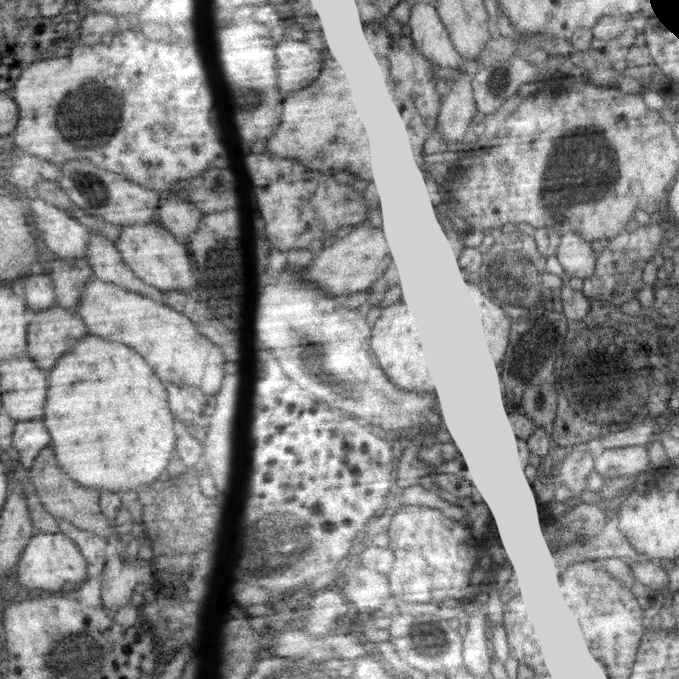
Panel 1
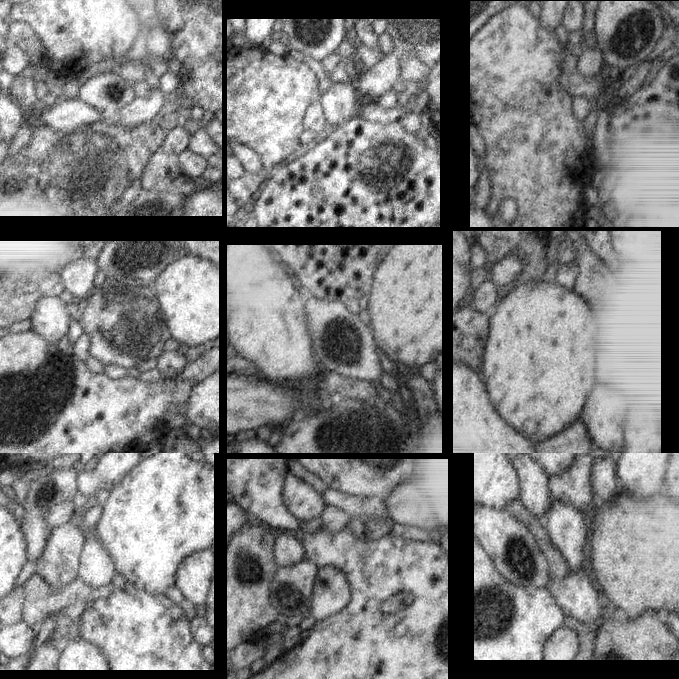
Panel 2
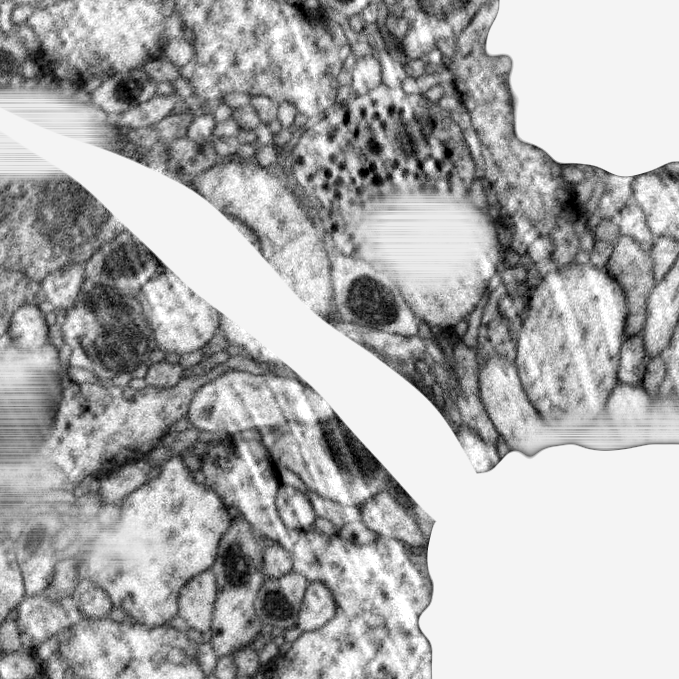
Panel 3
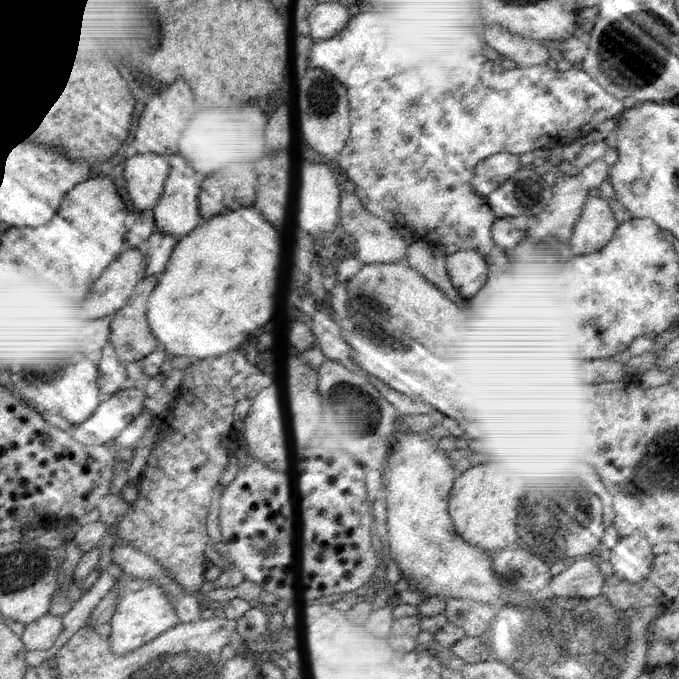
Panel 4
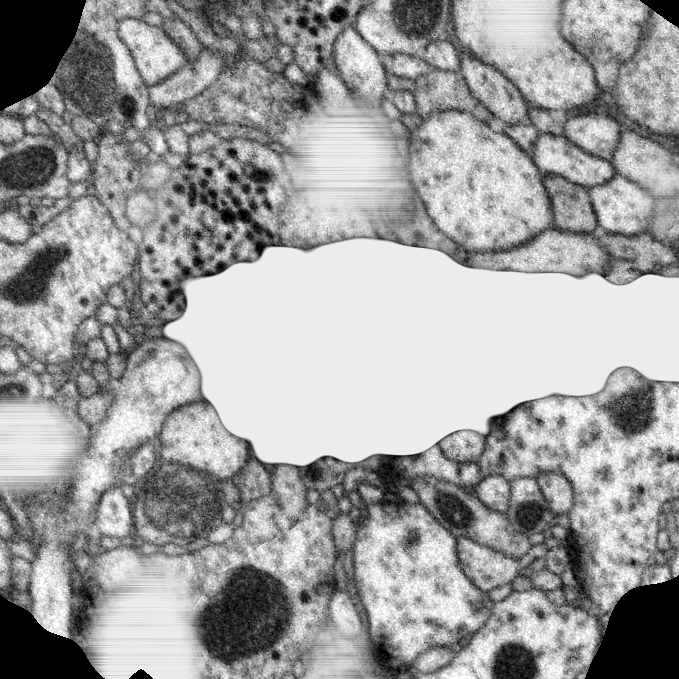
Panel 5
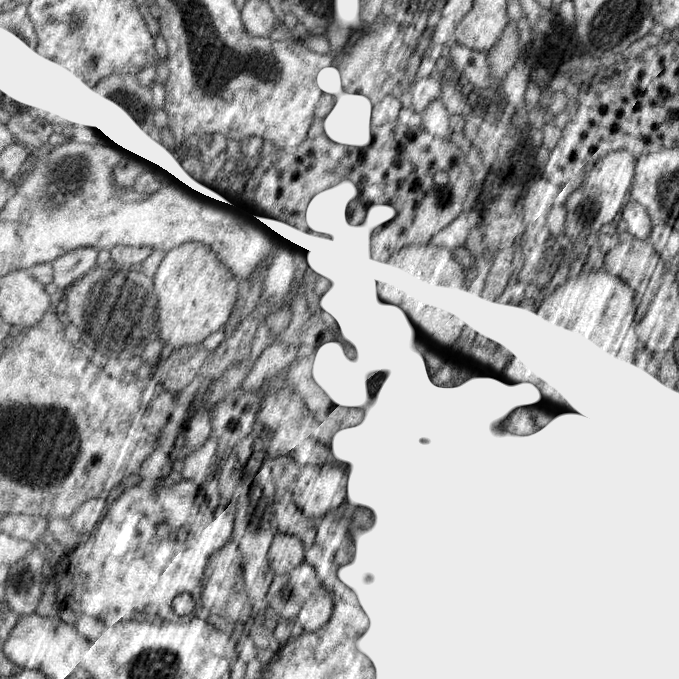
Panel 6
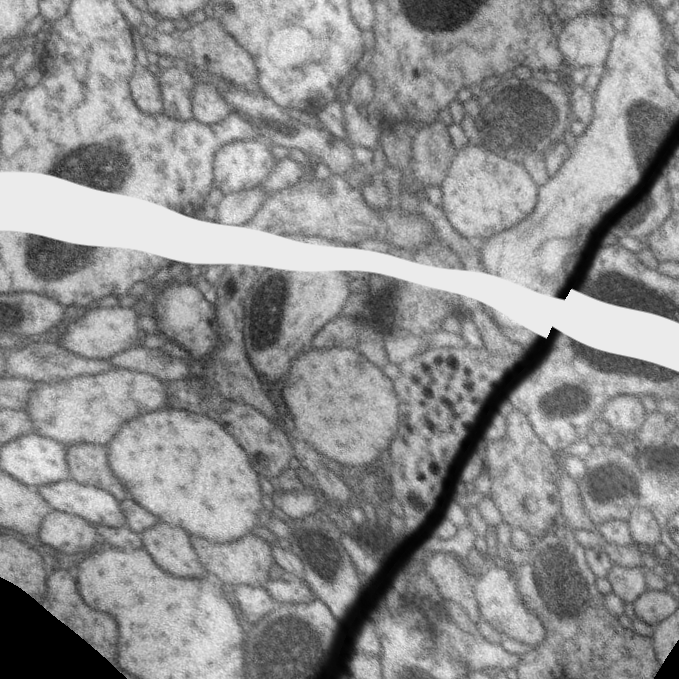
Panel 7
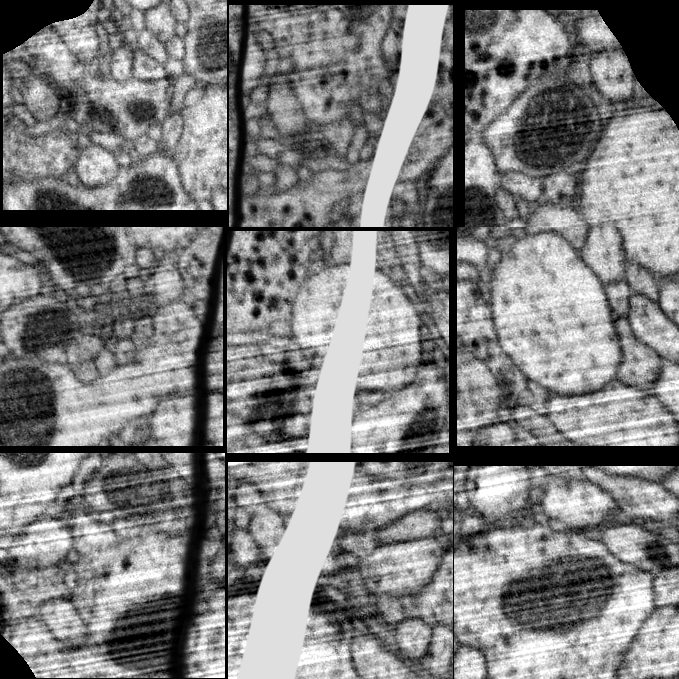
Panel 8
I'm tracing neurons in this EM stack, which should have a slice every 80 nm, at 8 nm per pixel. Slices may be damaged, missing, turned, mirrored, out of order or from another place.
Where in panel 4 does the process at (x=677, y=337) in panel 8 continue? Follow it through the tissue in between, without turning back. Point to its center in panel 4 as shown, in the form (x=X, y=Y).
(x=177, y=214)

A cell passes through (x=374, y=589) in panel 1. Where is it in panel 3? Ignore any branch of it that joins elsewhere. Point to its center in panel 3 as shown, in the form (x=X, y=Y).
(x=368, y=72)

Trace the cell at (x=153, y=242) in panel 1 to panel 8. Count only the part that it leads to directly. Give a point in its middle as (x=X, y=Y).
(x=580, y=503)

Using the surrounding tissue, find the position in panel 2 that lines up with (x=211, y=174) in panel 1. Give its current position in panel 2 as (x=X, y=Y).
(x=372, y=541)

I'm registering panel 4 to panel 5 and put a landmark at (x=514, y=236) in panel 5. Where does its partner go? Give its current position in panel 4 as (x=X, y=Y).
(x=271, y=233)

